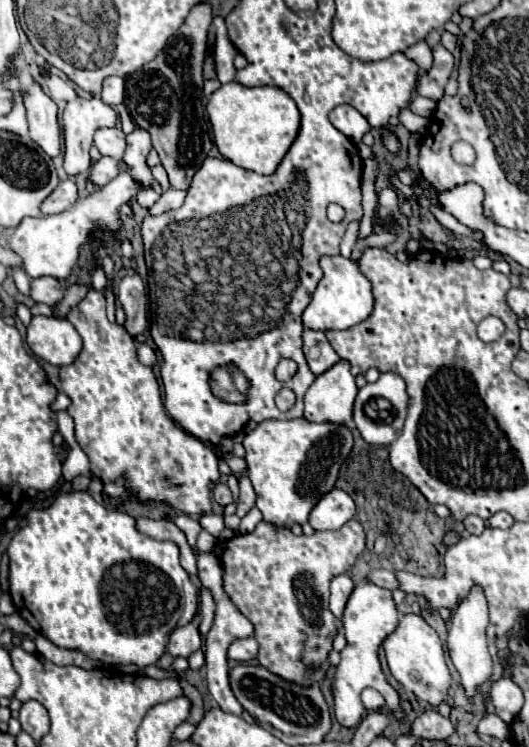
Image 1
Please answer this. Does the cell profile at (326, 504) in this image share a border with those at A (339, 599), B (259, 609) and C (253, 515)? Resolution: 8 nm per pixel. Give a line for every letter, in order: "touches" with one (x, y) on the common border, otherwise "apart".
A: apart
B: touches (335, 529)
C: apart

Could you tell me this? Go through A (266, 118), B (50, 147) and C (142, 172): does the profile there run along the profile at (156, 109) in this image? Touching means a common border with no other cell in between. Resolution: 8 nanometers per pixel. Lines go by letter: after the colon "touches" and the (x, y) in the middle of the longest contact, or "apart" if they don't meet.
A: touches (208, 123)
B: apart
C: touches (148, 133)

